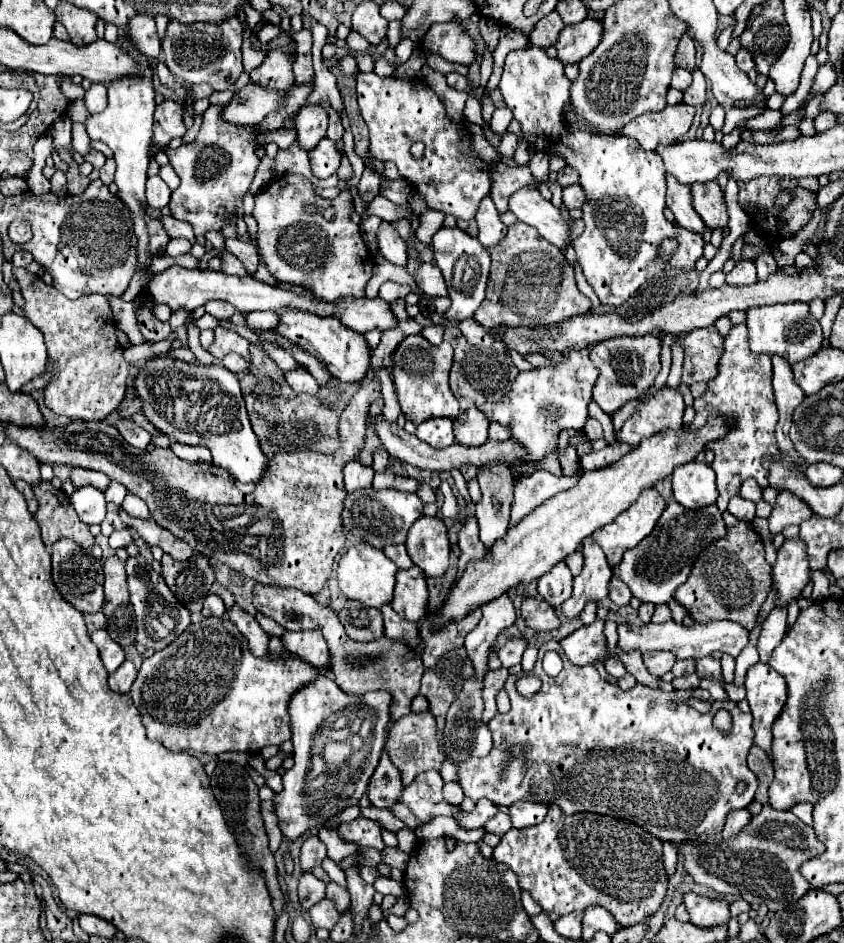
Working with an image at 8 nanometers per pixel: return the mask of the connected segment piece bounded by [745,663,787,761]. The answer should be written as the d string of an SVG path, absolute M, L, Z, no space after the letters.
M757 663L747 671L745 687L753 713L755 745L759 745L773 761L771 725L787 701L787 683L775 669L765 663Z

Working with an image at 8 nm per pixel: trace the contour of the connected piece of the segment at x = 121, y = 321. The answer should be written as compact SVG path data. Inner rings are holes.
M109 297L109 301L113 305L119 329L127 333L127 337L131 339L133 345L145 343L145 339L143 339L143 335L139 331L139 325L137 325L137 307L135 307L135 303L125 303L119 297Z

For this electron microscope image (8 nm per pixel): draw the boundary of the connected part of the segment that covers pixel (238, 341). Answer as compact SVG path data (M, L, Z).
M217 327L215 329L215 341L213 345L207 349L213 357L223 359L229 353L237 353L241 355L245 361L251 361L251 353L249 353L249 341L243 339L241 335L237 335L235 331Z

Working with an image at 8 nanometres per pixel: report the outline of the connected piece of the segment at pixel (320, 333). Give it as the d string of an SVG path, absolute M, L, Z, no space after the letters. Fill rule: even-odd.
M279 309L279 325L273 327L271 331L285 337L293 345L297 345L301 351L313 355L319 363L323 363L329 373L345 383L361 381L367 373L369 367L369 357L371 351L367 349L365 337L353 329L347 329L337 317L319 317L315 313L303 313L301 309Z

